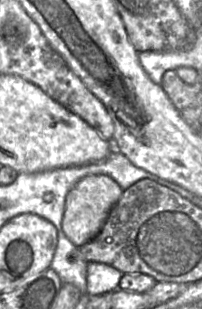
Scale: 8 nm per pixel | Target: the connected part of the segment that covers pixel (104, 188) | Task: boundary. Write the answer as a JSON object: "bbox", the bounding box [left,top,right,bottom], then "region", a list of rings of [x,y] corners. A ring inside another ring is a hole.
{"bbox":[62,175,123,247],"region":[[[88,175],[82,178],[67,194],[62,229],[65,236],[81,247],[93,240],[102,229],[109,212],[123,194],[121,187],[109,176]]]}

